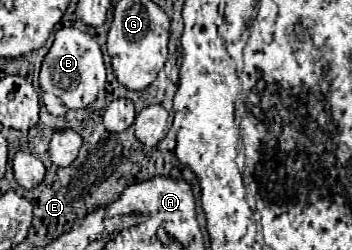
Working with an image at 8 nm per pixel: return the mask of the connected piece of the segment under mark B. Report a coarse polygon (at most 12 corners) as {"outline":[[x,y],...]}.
{"outline":[[59,29],[39,81],[69,109],[105,87],[99,43]]}

